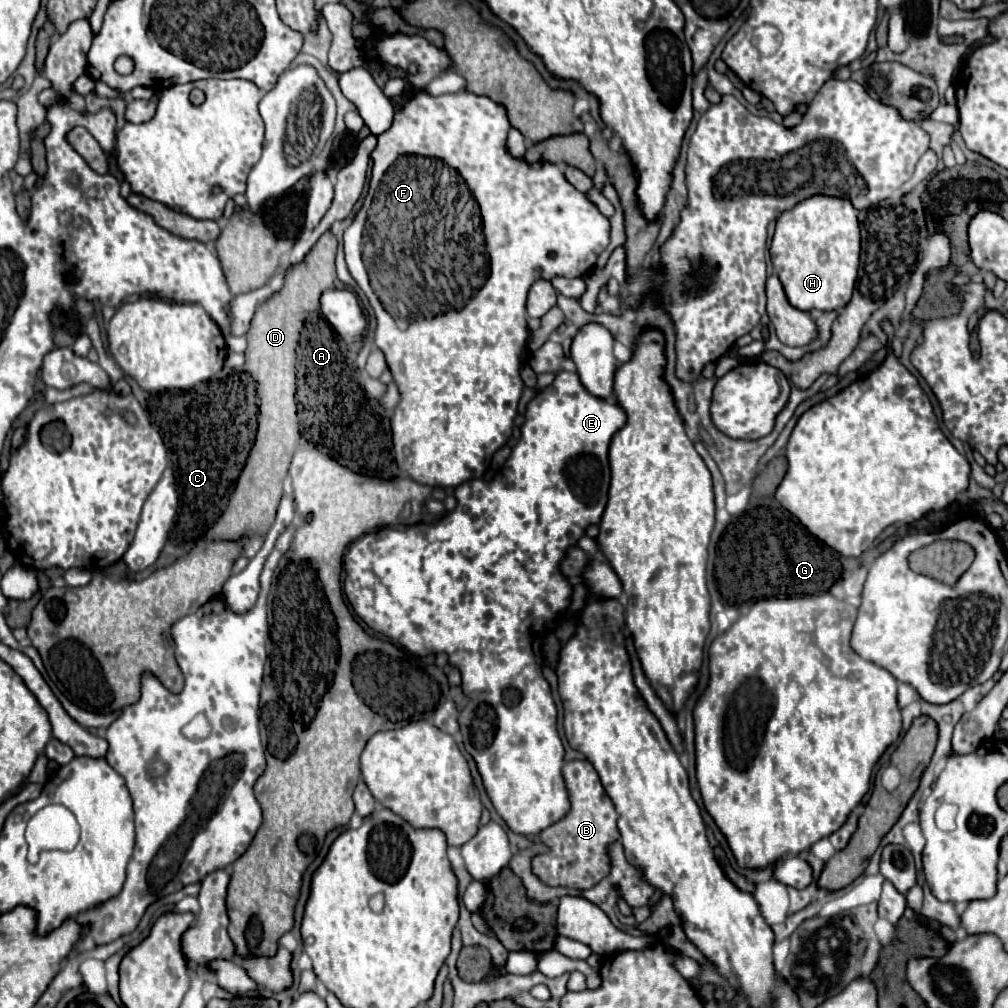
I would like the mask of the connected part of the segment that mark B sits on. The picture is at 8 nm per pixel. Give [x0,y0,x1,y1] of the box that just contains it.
[531,760,619,890]

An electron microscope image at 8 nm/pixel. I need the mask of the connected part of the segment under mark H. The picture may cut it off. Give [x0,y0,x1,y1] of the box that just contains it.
[771,194,861,310]

